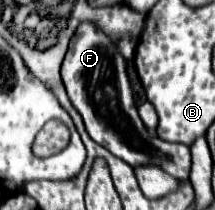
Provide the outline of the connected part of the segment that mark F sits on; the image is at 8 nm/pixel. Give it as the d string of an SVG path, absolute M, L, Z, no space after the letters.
M91 20L81 22L77 32L73 34L67 56L61 66L61 78L73 106L83 116L87 134L97 144L105 146L113 156L125 160L131 168L157 166L177 180L189 178L189 168L191 168L189 148L183 144L163 142L147 132L131 96L127 62L119 54L115 40L111 40L95 22Z

